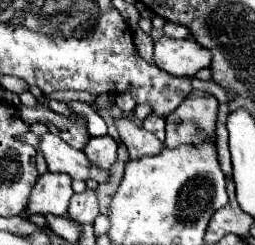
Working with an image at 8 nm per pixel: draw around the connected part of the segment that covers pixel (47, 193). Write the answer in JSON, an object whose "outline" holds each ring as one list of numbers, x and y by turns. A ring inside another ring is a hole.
{"outline":[[45,173,39,175,29,201,25,205,27,215,61,215,65,217,69,199,73,195,71,177,63,173]]}

